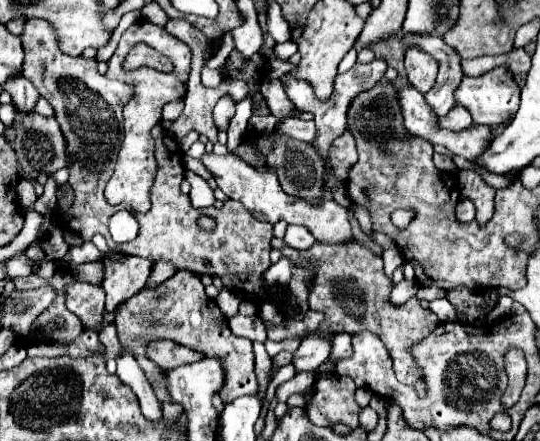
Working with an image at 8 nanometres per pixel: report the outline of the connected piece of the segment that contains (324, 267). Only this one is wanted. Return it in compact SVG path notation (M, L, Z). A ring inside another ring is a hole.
M273 236L271 248L281 250L281 254L289 258L293 264L317 262L317 278L313 280L313 290L309 290L309 306L311 310L323 312L327 316L321 322L323 328L345 330L349 334L359 334L363 330L375 332L385 342L385 346L389 346L397 378L403 384L417 382L419 370L413 358L407 354L407 346L415 338L425 338L439 324L439 318L429 308L423 308L417 298L407 300L403 306L389 304L389 292L393 282L383 272L381 256L375 256L369 248L365 248L357 240L337 246L323 246L315 242L309 250L295 250L285 246L281 238Z

